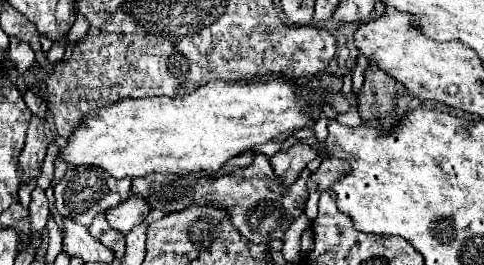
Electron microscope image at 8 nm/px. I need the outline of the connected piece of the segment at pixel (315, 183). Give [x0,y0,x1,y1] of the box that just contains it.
[306,157,350,219]

